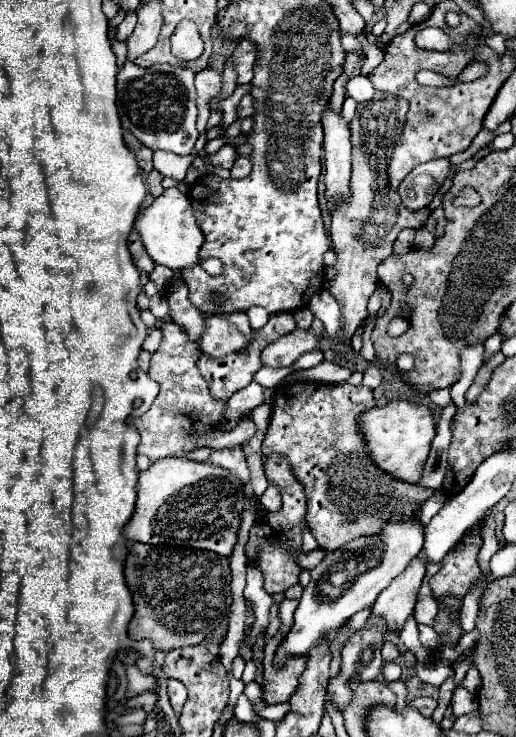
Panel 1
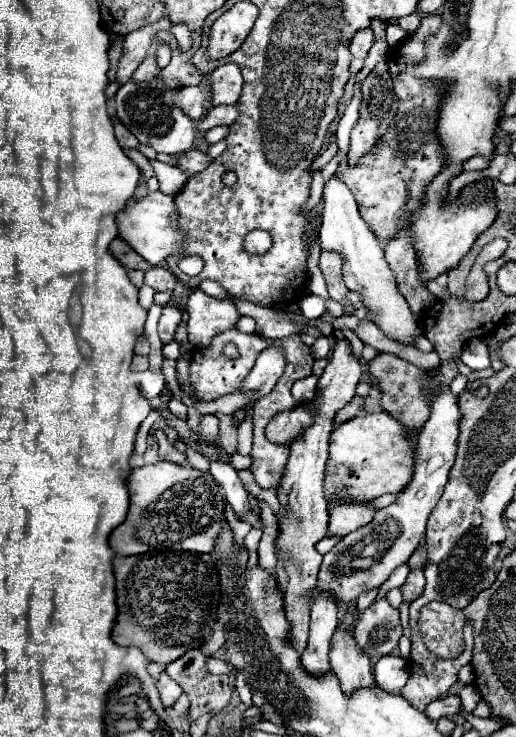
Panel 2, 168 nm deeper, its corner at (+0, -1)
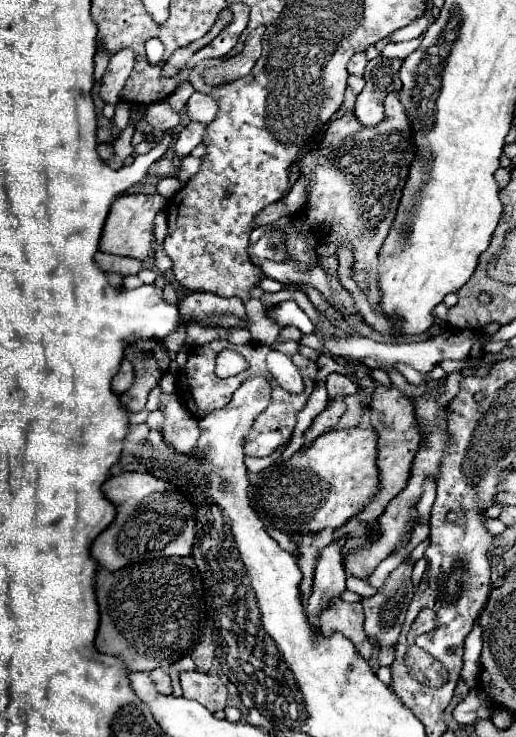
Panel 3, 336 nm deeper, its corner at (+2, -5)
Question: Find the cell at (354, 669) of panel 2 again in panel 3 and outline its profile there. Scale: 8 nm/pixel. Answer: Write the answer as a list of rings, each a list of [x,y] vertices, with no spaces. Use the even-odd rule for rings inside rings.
[[[334,598],[330,606],[326,606],[320,612],[320,626],[324,634],[340,632],[346,638],[350,638],[356,646],[356,650],[362,654],[362,658],[370,658],[372,644],[368,642],[368,636],[364,632],[364,610],[362,604],[348,604],[342,598]]]

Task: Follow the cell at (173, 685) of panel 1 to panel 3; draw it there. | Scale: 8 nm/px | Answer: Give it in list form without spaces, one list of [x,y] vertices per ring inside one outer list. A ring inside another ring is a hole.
[[[158,668],[158,670],[152,670],[150,672],[150,680],[154,682],[156,690],[160,694],[172,694],[172,686],[170,686],[170,676],[164,668]]]

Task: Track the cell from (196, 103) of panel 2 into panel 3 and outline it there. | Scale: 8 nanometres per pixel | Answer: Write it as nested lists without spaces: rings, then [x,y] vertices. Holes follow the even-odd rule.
[[[168,100],[150,104],[148,112],[146,112],[146,122],[152,128],[158,128],[158,130],[172,130],[176,124],[182,122],[182,118],[184,118],[184,114],[182,112],[174,112],[172,106],[168,104]]]

